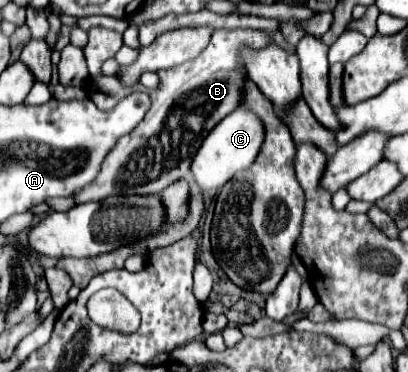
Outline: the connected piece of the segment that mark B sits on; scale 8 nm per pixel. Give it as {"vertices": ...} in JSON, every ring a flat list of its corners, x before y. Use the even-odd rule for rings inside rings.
{"vertices":[[241,27,217,29,211,37,211,43,197,59,191,59,171,69,161,69,157,73,159,85,151,91,151,111,143,117,143,121,131,135,127,135,109,151,97,179,79,193,75,193,75,201,85,203,101,201,109,195,161,193,175,181,189,177,193,155,199,151,209,131,231,111,235,111,235,107,241,105,247,81,247,67,241,55,241,47,251,47,259,51,261,47,269,45,277,45,283,51,295,53,295,45,287,43,281,31,257,31],[193,105,197,105,197,113,187,113],[165,131,175,131,175,141,161,141,161,135]]}

